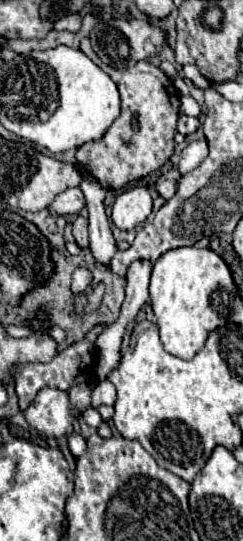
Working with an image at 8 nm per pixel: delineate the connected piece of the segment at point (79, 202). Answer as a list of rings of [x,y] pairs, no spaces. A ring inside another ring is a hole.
[[[67,188],[65,192],[57,194],[53,204],[49,206],[51,212],[67,216],[67,214],[79,214],[85,206],[85,196],[79,188]]]

